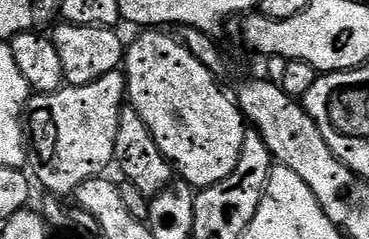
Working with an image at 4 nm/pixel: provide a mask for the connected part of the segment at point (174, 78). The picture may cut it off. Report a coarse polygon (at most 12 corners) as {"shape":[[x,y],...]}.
{"shape":[[164,30],[127,45],[127,103],[193,189],[246,131],[213,69]]}

